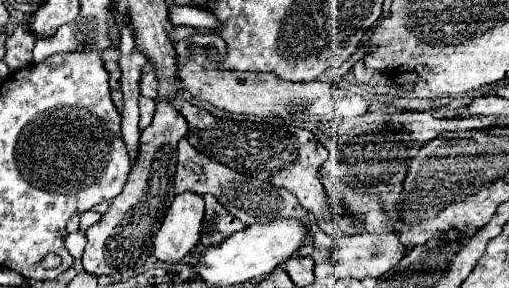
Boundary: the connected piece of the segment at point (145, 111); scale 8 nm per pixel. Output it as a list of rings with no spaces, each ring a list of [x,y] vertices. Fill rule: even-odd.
[[[140,97],[138,105],[140,105],[140,129],[146,129],[152,123],[152,117],[156,111],[156,101],[152,101],[148,97]]]

